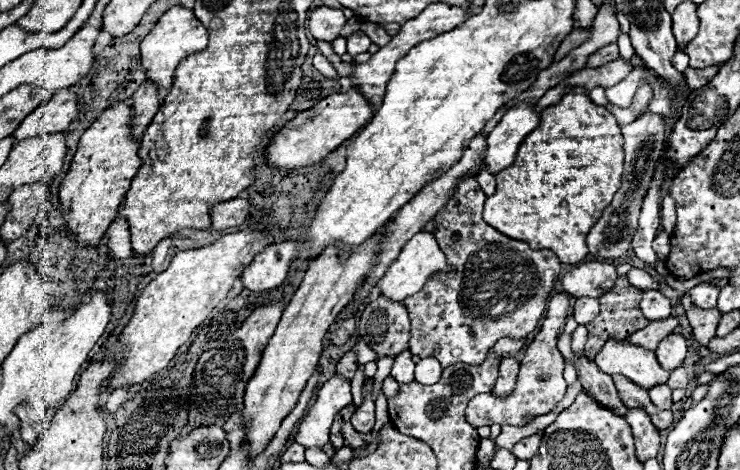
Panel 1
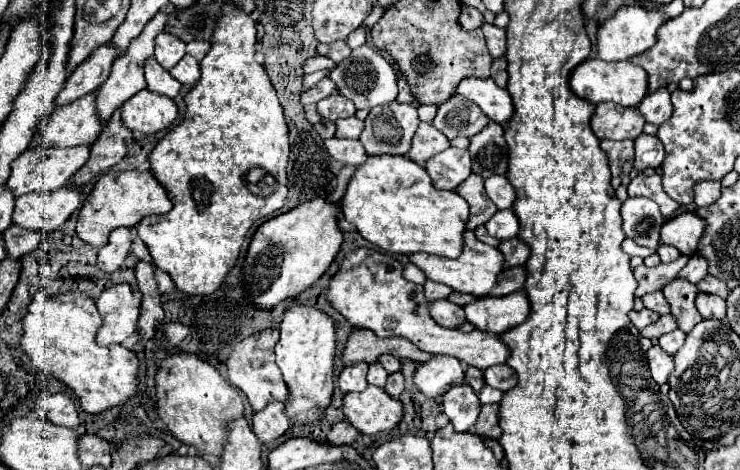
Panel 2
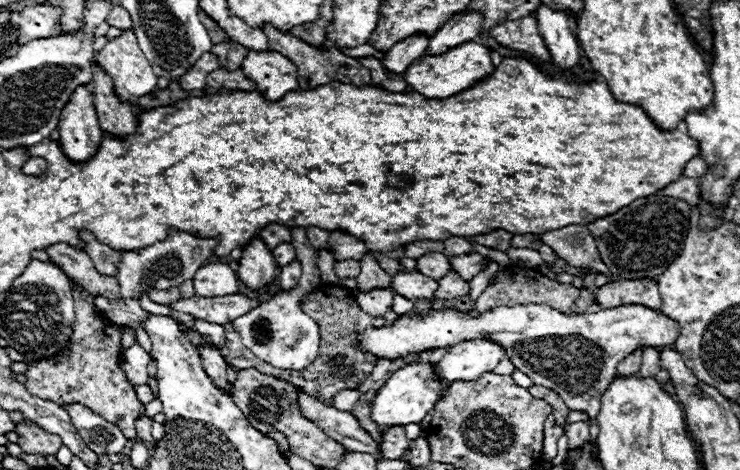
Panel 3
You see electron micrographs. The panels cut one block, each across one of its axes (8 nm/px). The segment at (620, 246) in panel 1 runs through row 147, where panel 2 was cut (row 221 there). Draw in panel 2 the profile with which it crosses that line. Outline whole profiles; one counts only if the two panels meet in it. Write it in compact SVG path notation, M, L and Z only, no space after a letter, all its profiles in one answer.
M628 198L622 204L622 220L624 220L624 234L626 238L632 238L636 244L658 250L660 246L660 228L664 224L664 218L654 204L654 200L648 198Z

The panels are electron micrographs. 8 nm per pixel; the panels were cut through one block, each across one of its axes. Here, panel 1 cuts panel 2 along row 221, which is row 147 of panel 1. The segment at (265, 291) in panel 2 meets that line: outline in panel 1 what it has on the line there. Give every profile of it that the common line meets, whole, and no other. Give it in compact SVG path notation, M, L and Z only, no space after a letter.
M350 88L344 94L330 94L320 100L314 108L300 112L294 120L284 124L284 128L274 136L274 140L266 148L266 162L274 164L278 170L288 172L296 172L314 162L320 162L340 144L352 138L362 126L366 126L372 116L372 104L358 92L358 88Z

